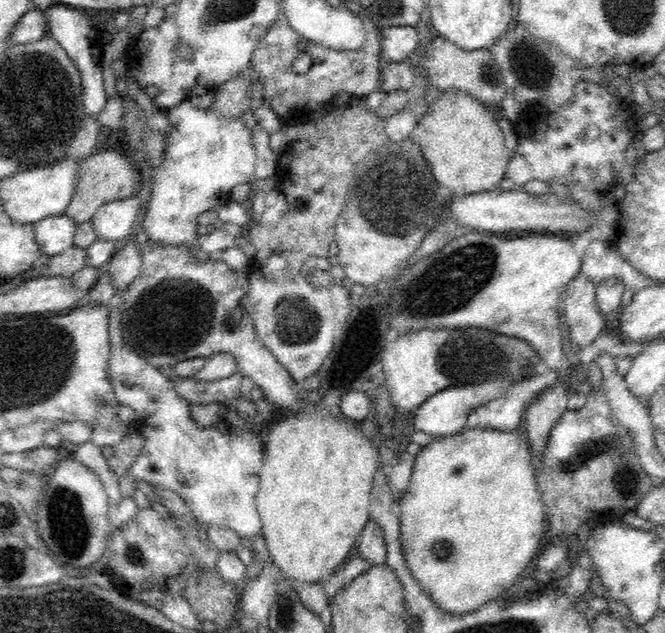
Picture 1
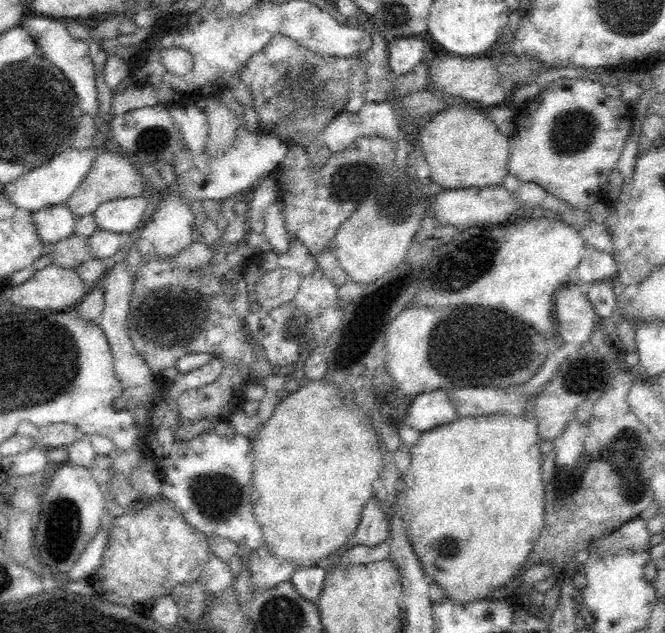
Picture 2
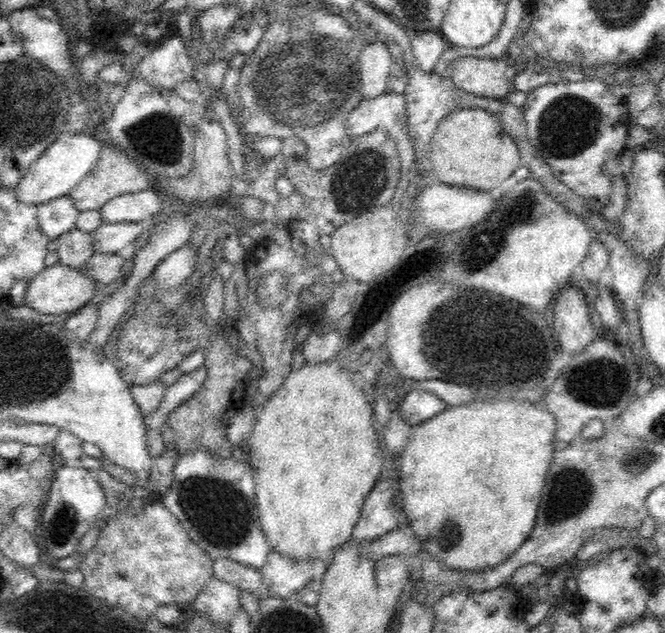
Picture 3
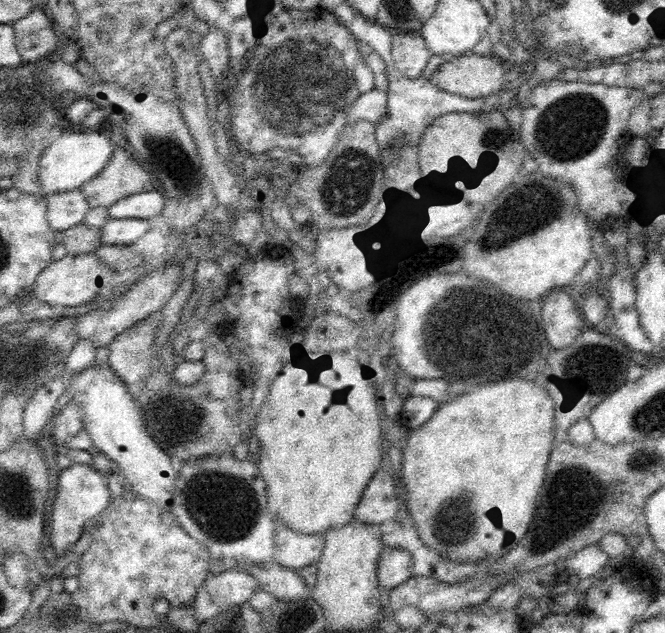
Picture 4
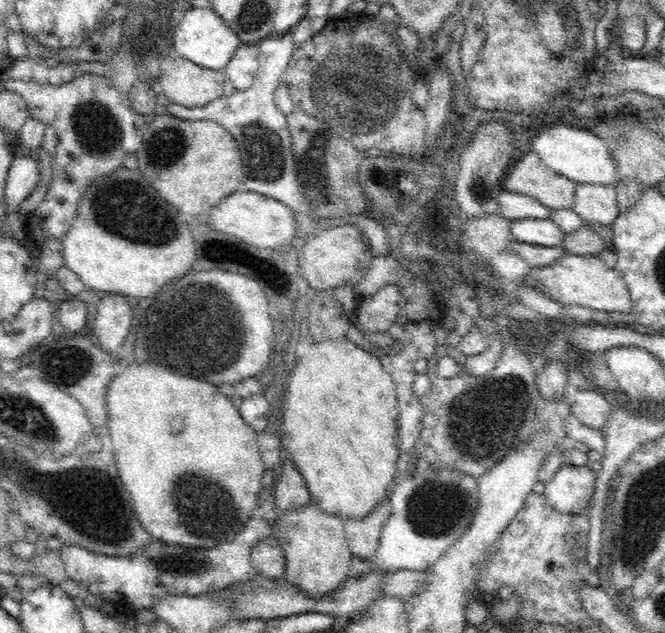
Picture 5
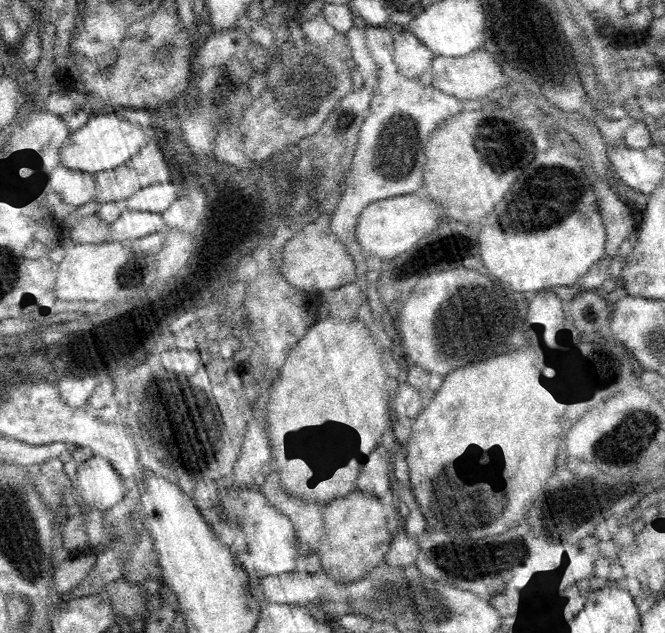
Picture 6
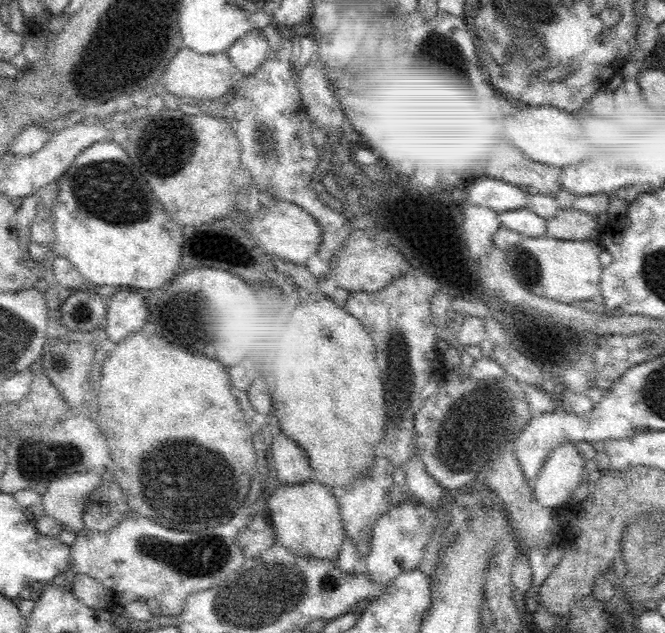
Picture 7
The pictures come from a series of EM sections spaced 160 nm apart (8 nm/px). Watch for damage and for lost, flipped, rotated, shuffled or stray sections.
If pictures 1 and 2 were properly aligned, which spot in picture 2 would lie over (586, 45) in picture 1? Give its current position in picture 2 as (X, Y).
(588, 45)

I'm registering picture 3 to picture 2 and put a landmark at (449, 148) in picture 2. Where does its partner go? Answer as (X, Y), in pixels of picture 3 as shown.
(458, 145)

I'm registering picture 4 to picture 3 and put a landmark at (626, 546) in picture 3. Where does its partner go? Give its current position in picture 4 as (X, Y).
(629, 555)

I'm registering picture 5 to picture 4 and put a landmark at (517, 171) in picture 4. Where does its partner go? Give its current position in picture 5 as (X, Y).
(148, 177)

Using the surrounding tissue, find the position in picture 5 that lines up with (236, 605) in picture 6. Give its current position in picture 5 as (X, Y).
(430, 602)

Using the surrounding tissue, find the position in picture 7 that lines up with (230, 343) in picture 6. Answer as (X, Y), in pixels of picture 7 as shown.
(434, 343)

